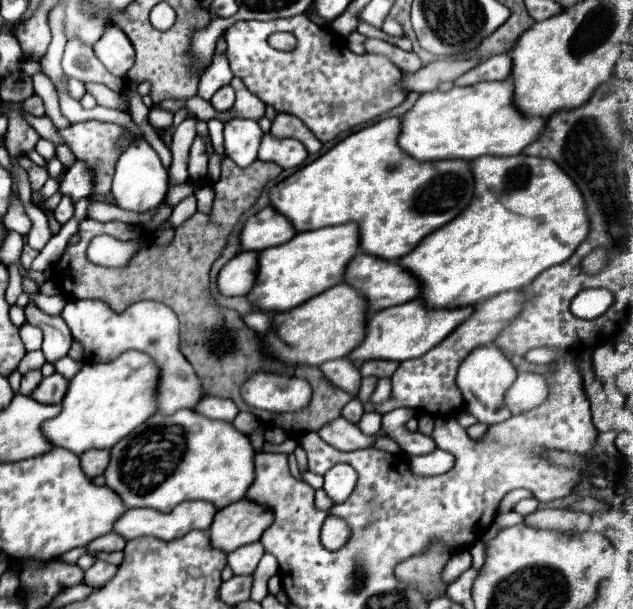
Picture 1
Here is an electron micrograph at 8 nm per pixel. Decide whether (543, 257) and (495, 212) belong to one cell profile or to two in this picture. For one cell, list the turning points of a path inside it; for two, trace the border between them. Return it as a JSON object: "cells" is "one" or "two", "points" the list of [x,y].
{"cells":"one","points":[[543,255],[509,237]]}

